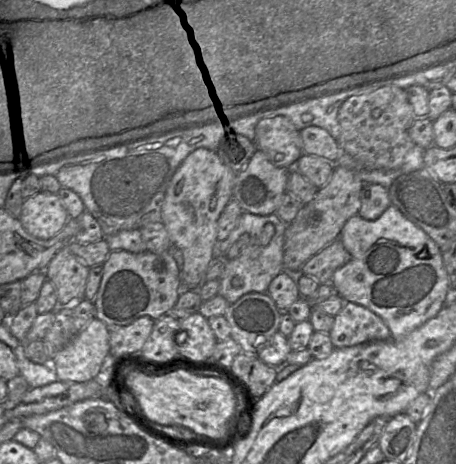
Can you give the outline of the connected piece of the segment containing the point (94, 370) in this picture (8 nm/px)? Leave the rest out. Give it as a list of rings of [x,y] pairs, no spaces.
[[[95,318],[51,360],[58,381],[94,380],[110,354],[110,328]]]

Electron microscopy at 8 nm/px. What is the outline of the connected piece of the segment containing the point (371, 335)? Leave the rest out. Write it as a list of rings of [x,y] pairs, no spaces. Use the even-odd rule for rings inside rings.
[[[345,302],[335,316],[329,336],[334,348],[391,339],[390,330],[382,318],[369,309],[351,302]]]

